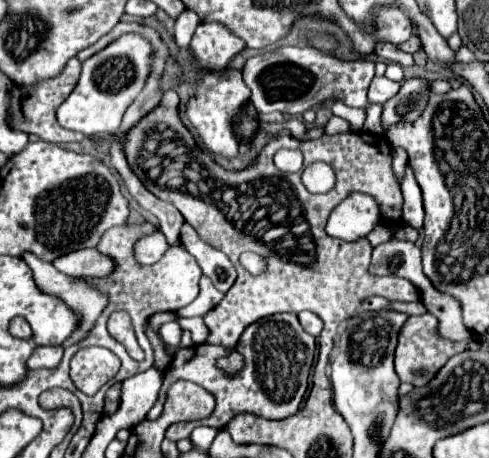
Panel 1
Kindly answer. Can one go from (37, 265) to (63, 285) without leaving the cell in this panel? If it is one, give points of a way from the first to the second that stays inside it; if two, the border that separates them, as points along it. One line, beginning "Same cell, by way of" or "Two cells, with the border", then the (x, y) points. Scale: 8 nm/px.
Same cell, by way of (55, 286)

